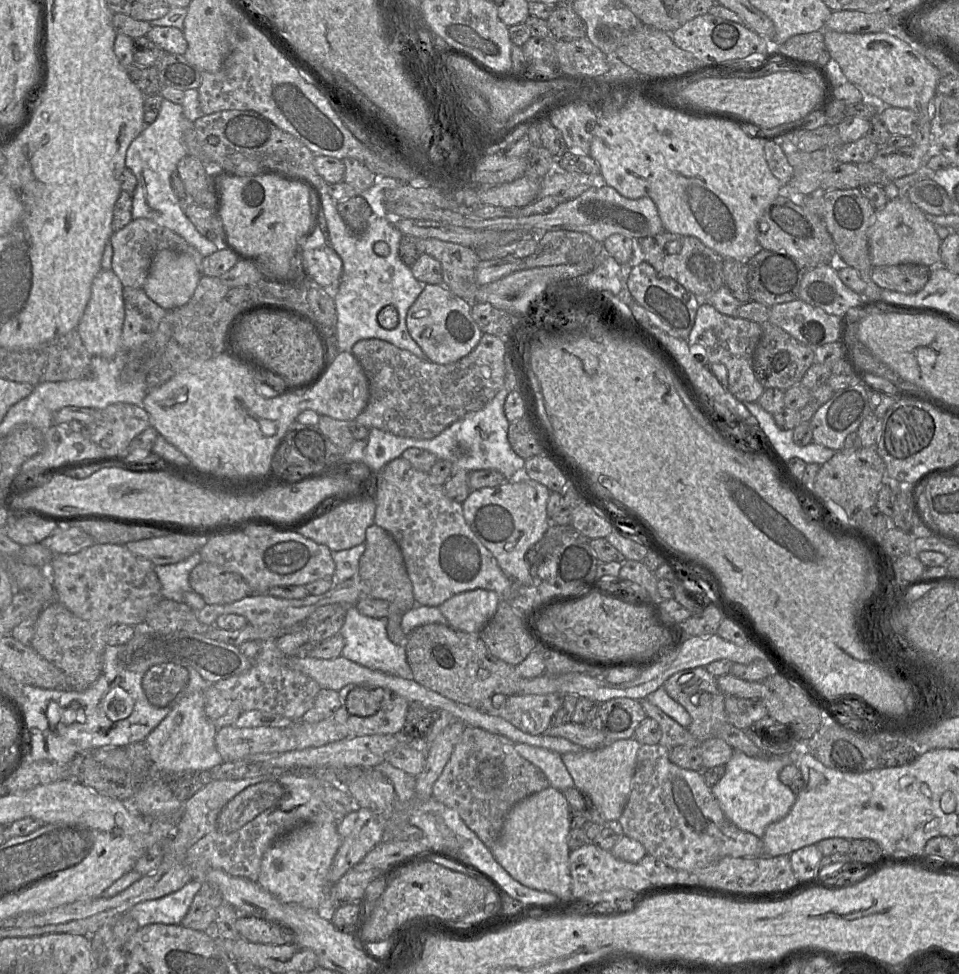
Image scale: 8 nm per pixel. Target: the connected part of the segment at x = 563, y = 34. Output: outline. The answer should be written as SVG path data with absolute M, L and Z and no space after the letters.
M560 2L556 4L546 21L550 36L554 38L570 41L586 37L586 25L575 12L572 2Z

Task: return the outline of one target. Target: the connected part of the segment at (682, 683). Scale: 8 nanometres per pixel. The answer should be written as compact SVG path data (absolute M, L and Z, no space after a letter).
M706 667L685 669L669 677L664 685L667 694L681 704L691 717L688 731L699 741L716 737L719 728L728 722L725 709L725 695L719 689L717 678Z

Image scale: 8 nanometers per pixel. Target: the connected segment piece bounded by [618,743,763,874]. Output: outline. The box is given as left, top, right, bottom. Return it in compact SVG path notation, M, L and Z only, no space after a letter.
M660 743L640 746L630 795L618 820L624 835L640 842L648 855L682 874L724 857L763 855L761 838L739 829L725 816L702 773L673 764L669 753L670 749Z

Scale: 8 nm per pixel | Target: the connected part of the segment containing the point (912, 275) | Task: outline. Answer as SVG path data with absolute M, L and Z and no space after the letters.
M899 264L872 267L871 279L881 289L915 294L929 280L931 268L920 264Z

